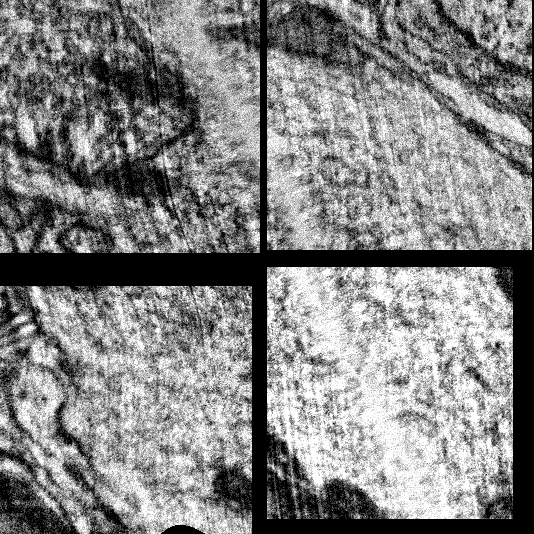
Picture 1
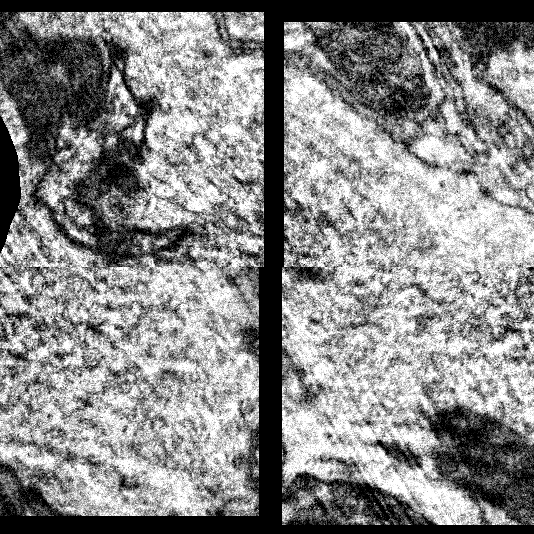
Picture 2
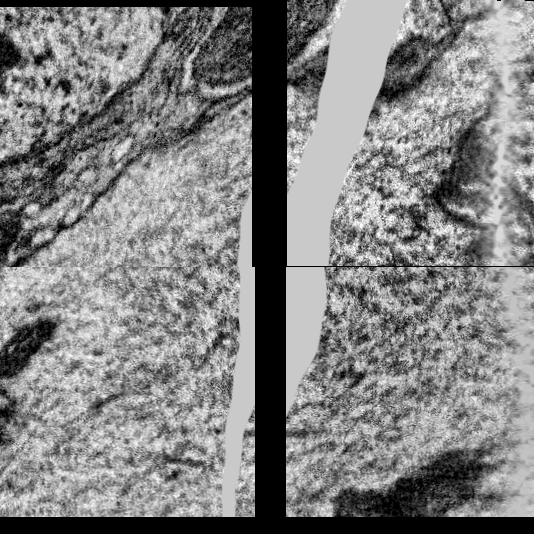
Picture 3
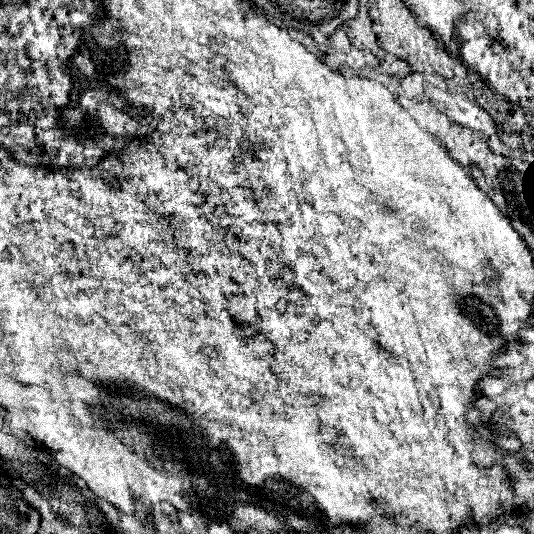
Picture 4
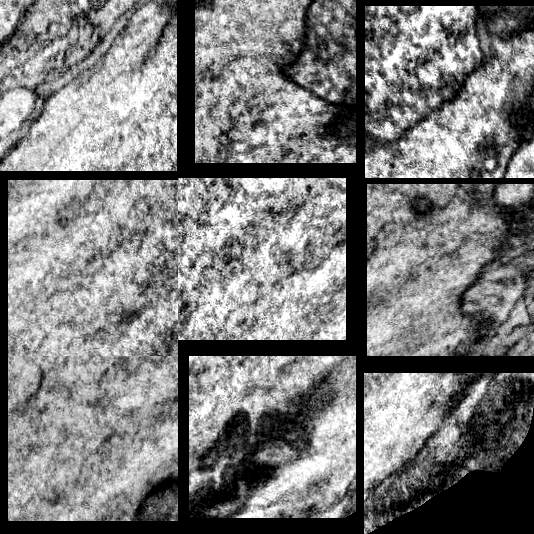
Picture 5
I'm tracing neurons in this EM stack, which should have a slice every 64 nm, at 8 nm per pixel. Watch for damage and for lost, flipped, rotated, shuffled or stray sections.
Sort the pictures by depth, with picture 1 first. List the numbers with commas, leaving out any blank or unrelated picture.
1, 5, 3, 4, 2

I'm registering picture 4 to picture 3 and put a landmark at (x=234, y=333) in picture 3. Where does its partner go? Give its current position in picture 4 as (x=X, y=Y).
(x=297, y=299)

